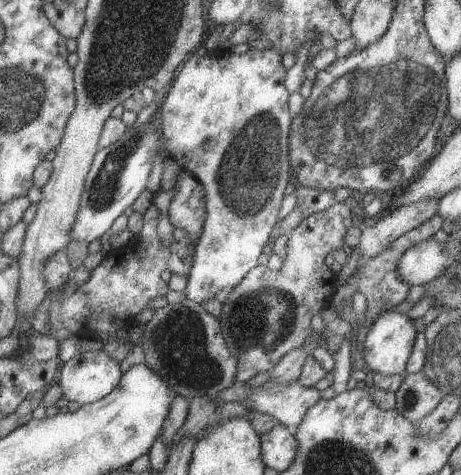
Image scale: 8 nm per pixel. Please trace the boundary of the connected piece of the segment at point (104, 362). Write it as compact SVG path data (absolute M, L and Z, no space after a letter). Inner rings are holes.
M79 351L63 363L59 389L68 402L88 405L107 396L121 379L119 362L101 351Z

